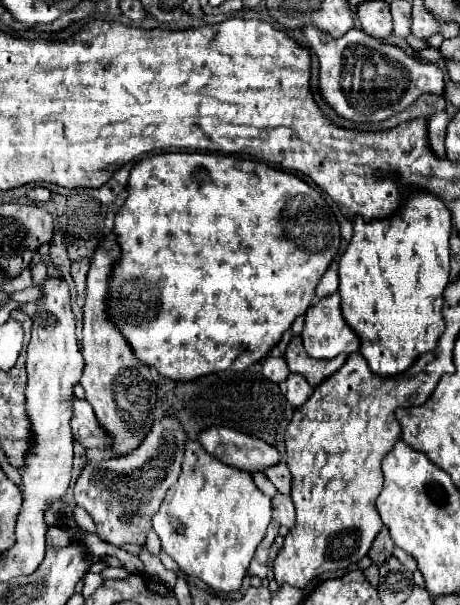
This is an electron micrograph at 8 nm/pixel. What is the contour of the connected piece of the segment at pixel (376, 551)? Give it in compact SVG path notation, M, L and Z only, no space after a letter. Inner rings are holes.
M385 527L385 529L377 535L375 543L371 545L371 551L369 551L371 561L373 561L377 567L381 567L383 561L385 561L387 557L391 557L393 547L395 547L395 545L393 545L393 539L391 539L391 535L389 535L389 529Z

